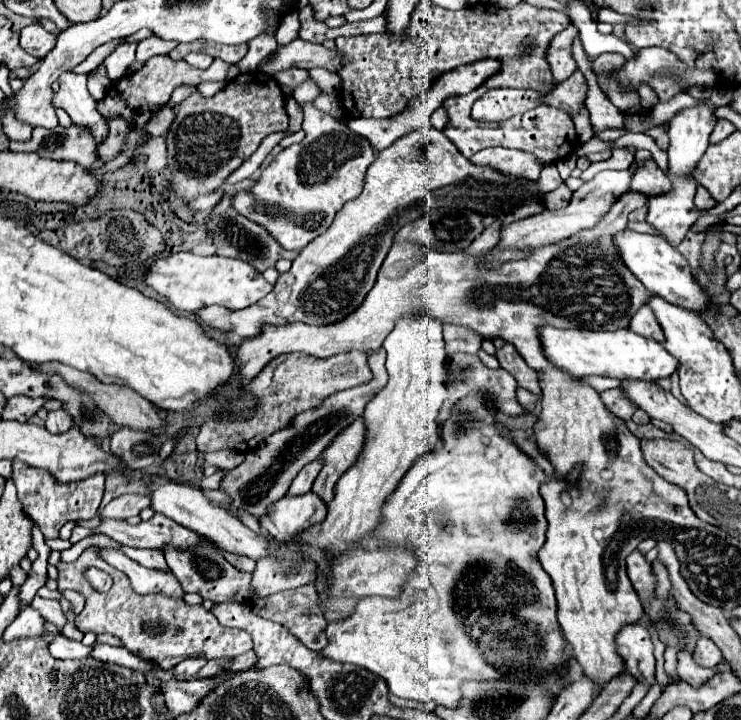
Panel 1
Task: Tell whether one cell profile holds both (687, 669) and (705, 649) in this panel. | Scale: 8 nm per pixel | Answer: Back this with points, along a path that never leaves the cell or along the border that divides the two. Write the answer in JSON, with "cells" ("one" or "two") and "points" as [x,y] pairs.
{"cells":"two","points":[[692,652],[692,659],[696,662],[696,665],[700,665],[700,667],[705,668],[715,668]]}

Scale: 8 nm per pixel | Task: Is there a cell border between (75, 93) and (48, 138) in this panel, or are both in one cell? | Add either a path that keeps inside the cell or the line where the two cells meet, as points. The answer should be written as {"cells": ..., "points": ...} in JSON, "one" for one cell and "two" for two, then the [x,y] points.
{"cells":"two","points":[[71,123],[75,123],[81,129],[89,130],[90,133],[93,134],[93,136],[97,139],[97,142],[100,143]]}

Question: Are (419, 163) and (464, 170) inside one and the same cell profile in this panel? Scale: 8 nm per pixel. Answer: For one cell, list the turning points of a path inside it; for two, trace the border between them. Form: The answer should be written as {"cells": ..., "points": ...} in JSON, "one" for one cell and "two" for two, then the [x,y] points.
{"cells":"one","points":[[441,176]]}

